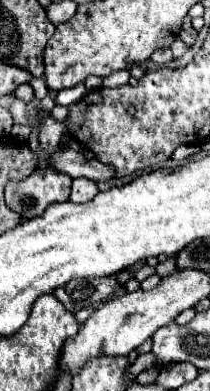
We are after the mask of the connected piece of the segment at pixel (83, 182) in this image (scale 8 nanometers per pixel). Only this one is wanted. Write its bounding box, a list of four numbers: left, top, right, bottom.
[72,179,98,203]

